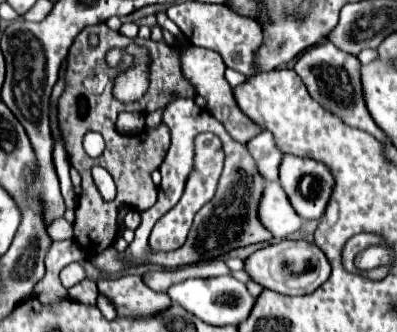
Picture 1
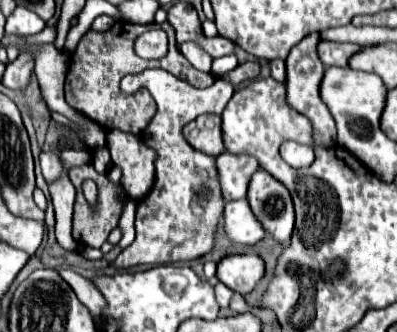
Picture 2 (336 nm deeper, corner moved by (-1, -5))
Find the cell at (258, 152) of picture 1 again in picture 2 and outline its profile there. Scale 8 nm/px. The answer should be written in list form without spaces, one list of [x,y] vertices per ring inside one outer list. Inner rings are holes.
[[[228,151],[216,157],[216,169],[220,177],[224,201],[242,199],[248,191],[248,179],[258,169],[256,159],[250,155],[232,155]]]

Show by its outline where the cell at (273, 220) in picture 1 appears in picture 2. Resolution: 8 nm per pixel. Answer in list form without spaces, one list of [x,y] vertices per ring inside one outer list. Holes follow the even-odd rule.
[[[246,199],[228,201],[224,205],[224,233],[230,241],[240,245],[256,245],[266,235],[264,227],[260,227],[256,217],[252,217]]]

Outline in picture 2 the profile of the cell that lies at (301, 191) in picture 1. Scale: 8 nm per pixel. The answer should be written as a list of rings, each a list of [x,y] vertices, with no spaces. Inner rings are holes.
[[[256,171],[248,183],[248,203],[264,231],[286,245],[294,229],[294,205],[288,189],[266,171]]]

